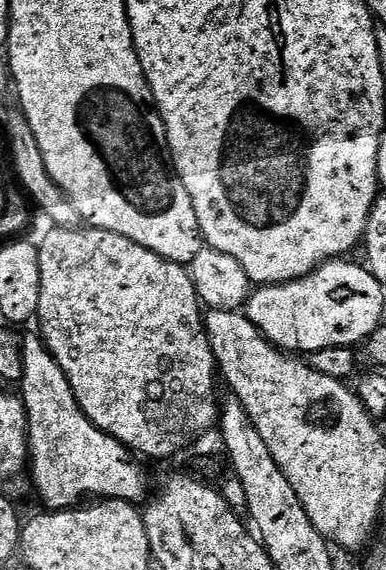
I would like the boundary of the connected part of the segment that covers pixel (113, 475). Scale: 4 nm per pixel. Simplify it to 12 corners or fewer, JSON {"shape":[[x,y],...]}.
{"shape":[[37,335],[20,343],[28,469],[47,510],[142,503],[146,477],[84,415]]}

